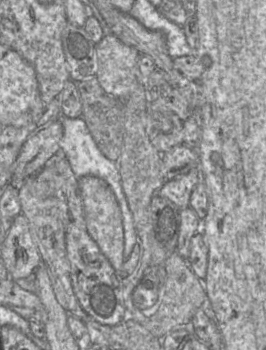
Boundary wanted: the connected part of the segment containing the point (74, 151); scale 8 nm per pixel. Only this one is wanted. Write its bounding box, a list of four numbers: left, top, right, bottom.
[58,115,138,262]

